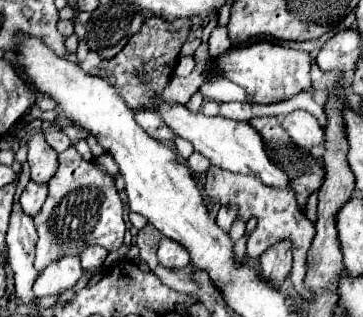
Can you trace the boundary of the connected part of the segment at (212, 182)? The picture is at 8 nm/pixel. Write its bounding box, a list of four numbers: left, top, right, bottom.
[205,166,315,298]

